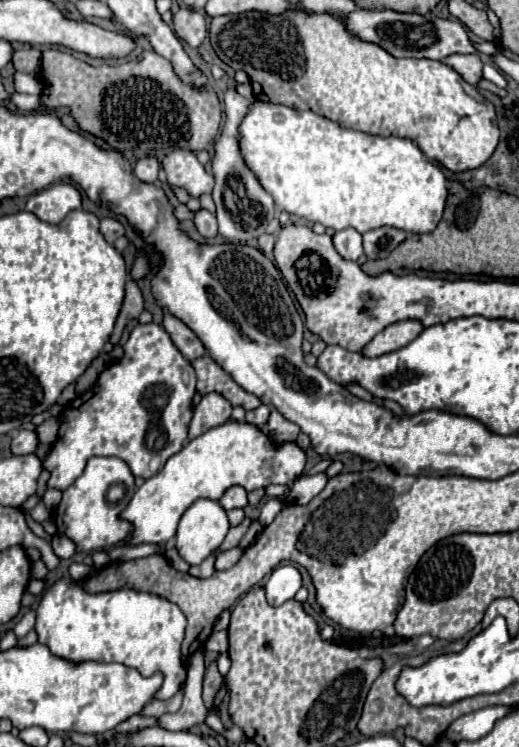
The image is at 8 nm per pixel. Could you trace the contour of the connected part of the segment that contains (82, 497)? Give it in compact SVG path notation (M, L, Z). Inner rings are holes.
M94 456L92 460L88 460L84 474L64 490L62 502L54 512L54 522L58 526L58 532L66 534L76 544L78 552L104 550L118 542L124 542L124 536L128 536L128 524L120 524L116 516L120 516L132 492L134 492L134 476L128 464L124 464L124 460L116 460L114 456ZM110 484L124 484L126 488L126 496L118 504L106 502L106 492Z

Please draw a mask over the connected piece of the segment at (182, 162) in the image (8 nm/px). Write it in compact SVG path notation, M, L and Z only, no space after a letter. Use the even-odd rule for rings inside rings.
M172 150L162 160L162 168L168 176L168 184L184 188L192 198L202 194L212 194L214 176L198 162L198 158L188 150Z

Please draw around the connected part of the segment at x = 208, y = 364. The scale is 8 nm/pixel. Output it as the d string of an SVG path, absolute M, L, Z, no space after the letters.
M202 356L190 362L192 368L196 370L196 392L206 396L208 392L218 392L222 394L232 406L242 406L244 410L254 410L260 406L260 400L256 400L256 396L244 392L238 384L232 382L232 378L210 358L210 356Z

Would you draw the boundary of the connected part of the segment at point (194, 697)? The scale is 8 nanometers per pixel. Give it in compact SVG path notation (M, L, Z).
M198 650L188 660L188 678L182 708L176 714L164 714L160 724L168 730L188 730L192 726L204 724L208 710L202 702L202 680L204 680L204 652Z

